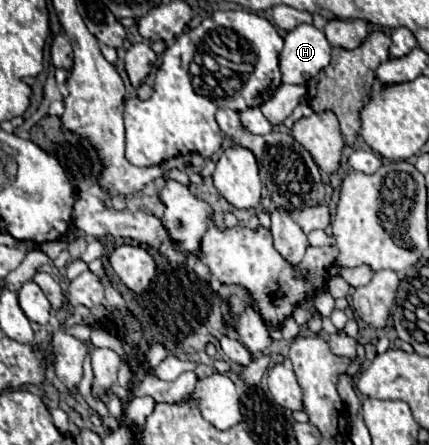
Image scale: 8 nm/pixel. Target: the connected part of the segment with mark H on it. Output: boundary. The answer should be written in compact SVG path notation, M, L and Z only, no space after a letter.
M298 25L294 31L290 31L284 37L284 49L280 53L282 83L306 85L316 73L320 73L320 69L330 65L330 53L332 53L332 47L322 31L318 31L314 25Z

